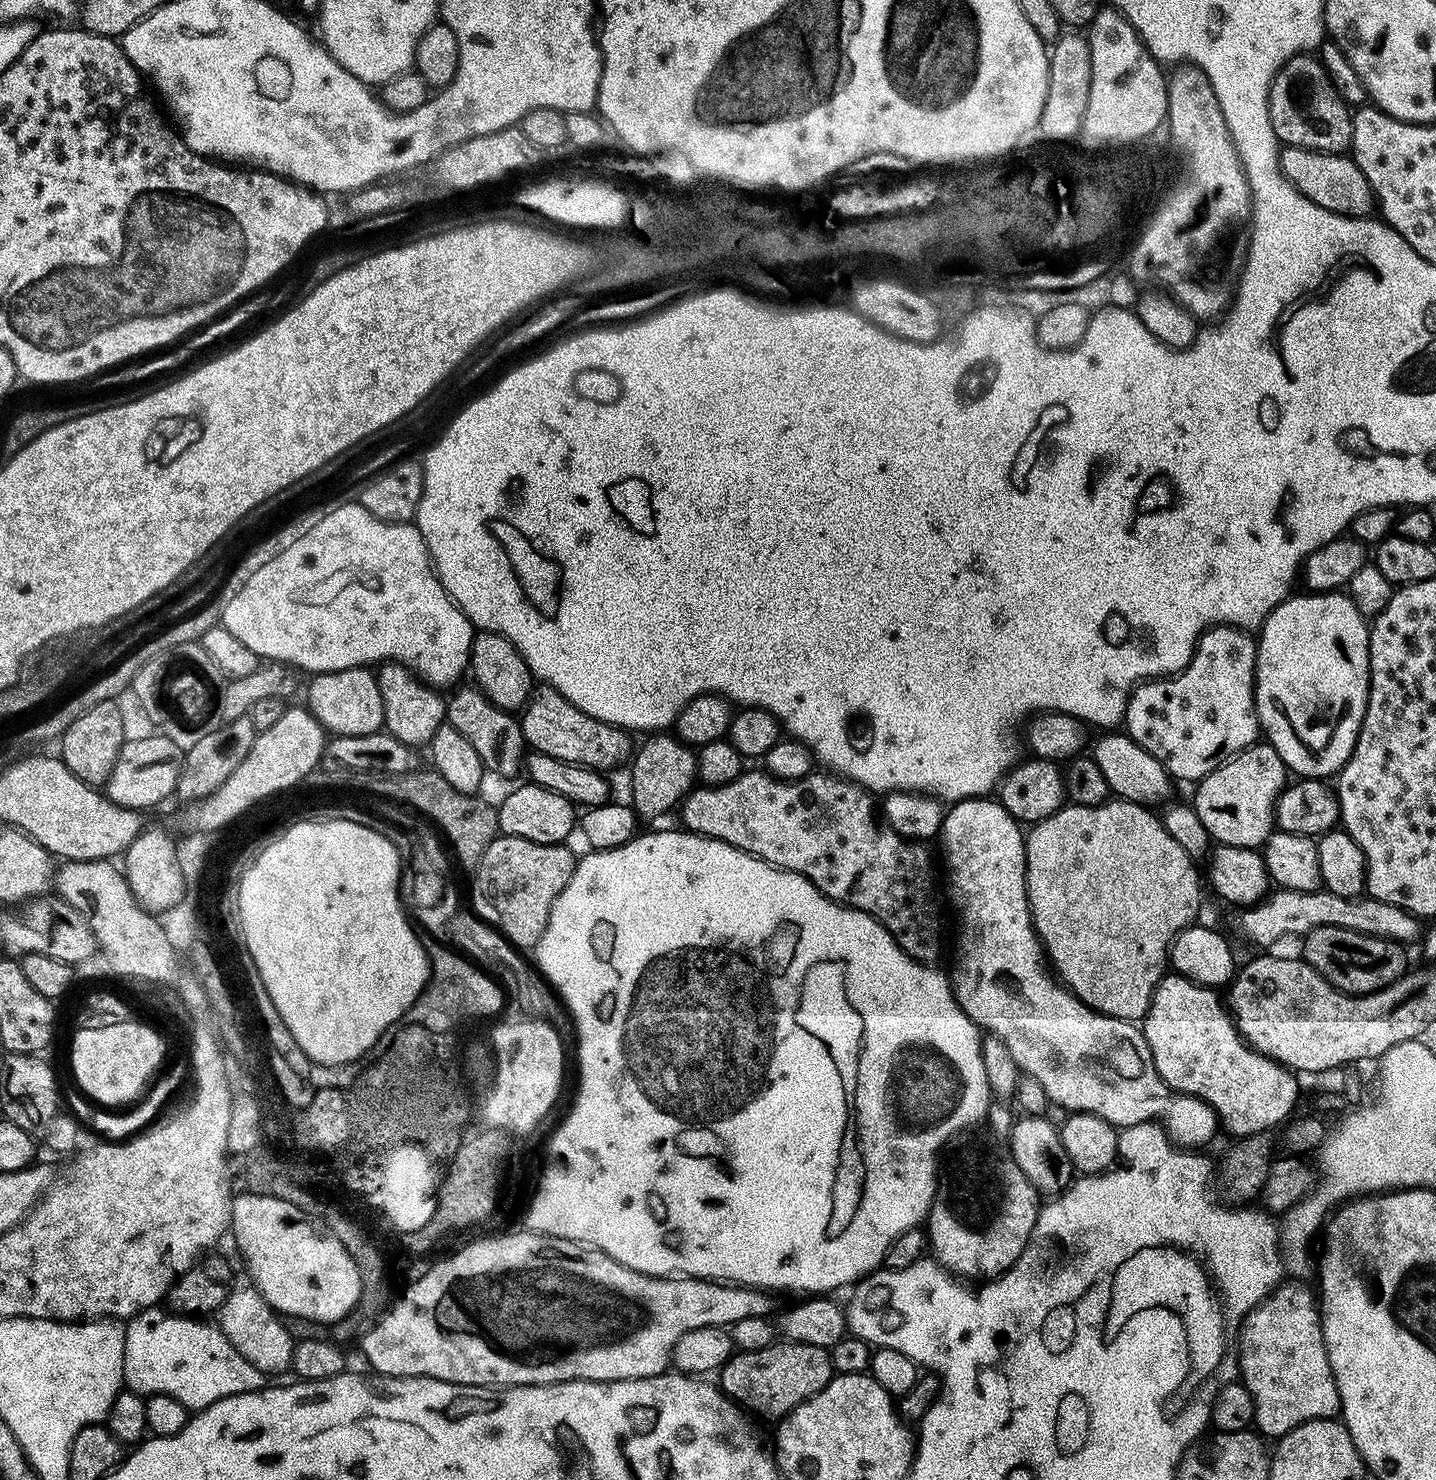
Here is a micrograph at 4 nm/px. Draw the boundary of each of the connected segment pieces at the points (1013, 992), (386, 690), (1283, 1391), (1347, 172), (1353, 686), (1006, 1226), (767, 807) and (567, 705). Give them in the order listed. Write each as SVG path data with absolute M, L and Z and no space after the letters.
M977 798L975 800L955 801L945 811L944 821L940 823L938 841L944 847L944 868L948 871L948 896L952 899L952 908L956 911L956 924L960 929L956 932L956 961L952 964L950 971L950 983L956 1000L962 1006L962 1010L976 1023L977 1028L991 1036L997 1036L1006 1044L1010 1055L1017 1063L1019 1071L1025 1076L1033 1076L1042 1086L1049 1101L1060 1108L1065 1108L1065 1113L1075 1114L1078 1112L1089 1112L1092 1116L1102 1118L1107 1124L1123 1130L1135 1124L1146 1124L1156 1122L1163 1124L1164 1131L1171 1136L1172 1141L1179 1144L1181 1148L1189 1150L1204 1150L1204 1147L1216 1136L1216 1131L1221 1131L1222 1125L1219 1116L1206 1102L1202 1102L1193 1096L1184 1096L1181 1092L1174 1092L1158 1074L1154 1066L1154 1058L1150 1054L1150 1046L1146 1042L1141 1025L1131 1020L1123 1020L1117 1016L1107 1016L1096 1012L1090 1006L1086 1006L1050 971L1046 963L1045 953L1042 951L1040 939L1036 937L1036 927L1032 925L1032 915L1028 905L1026 894L1026 874L1024 873L1024 841L1026 839L1025 829L1019 820L1012 817L996 798Z
M381 663L375 675L381 688L382 709L385 711L383 727L403 744L431 745L434 734L445 723L445 697L413 676L412 671L403 664Z
M1281 1283L1248 1313L1248 1317L1240 1325L1238 1337L1238 1376L1254 1398L1254 1424L1259 1435L1264 1438L1287 1436L1300 1424L1311 1420L1331 1420L1340 1412L1340 1395L1330 1366L1330 1358L1326 1354L1317 1293L1313 1289L1311 1292L1304 1284L1288 1283Z
M1284 146L1280 150L1280 170L1301 194L1310 198L1310 202L1334 214L1364 218L1371 213L1368 212L1371 208L1373 211L1372 187L1351 155Z
M1343 591L1314 592L1303 594L1304 596L1289 595L1288 599L1281 602L1271 614L1265 618L1258 632L1256 646L1256 716L1260 719L1260 731L1263 739L1278 750L1285 768L1289 773L1300 778L1329 778L1335 777L1343 768L1344 763L1350 758L1350 754L1356 745L1356 739L1362 726L1364 711L1368 705L1368 675L1370 674L1370 662L1368 661L1368 630L1369 621L1358 610L1358 606L1352 600L1351 595Z
M996 1140L970 1141L957 1154L952 1168L952 1177L949 1178L945 1188L943 1185L926 1220L926 1235L930 1241L931 1255L957 1278L972 1278L968 1276L995 1278L1007 1272L1023 1257L1020 1255L1023 1254L1028 1239L1033 1239L1036 1219L1042 1207L1038 1189L1019 1169L1009 1145L1004 1142L999 1144Z
M745 770L726 786L693 787L678 808L684 823L681 825L697 836L709 836L711 840L721 840L758 856L774 868L804 876L837 904L873 916L906 955L921 962L935 961L932 959L940 952L940 904L936 901L936 876L932 873L929 845L898 835L881 819L877 809L876 812L872 809L873 797L859 784L835 774L816 775L809 774L800 780L780 780L764 770Z
M540 686L528 697L527 704L519 717L520 728L524 733L525 745L533 752L541 752L550 758L560 759L564 763L576 764L578 767L596 769L607 773L607 768L616 768L633 755L634 743L625 729L590 718L578 706L574 706L562 694L553 688Z

